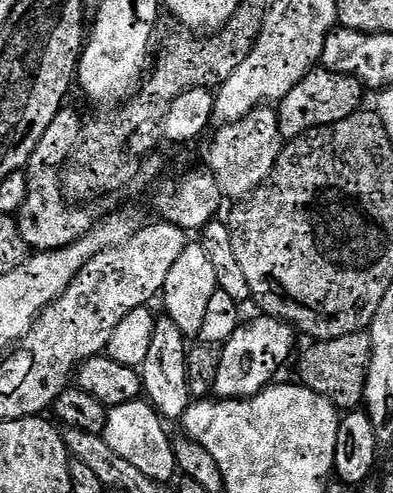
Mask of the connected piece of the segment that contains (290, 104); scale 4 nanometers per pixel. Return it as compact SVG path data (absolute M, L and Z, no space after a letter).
M316 68L302 80L297 89L290 95L283 97L277 103L278 116L276 123L279 128L280 136L284 140L293 140L317 131L319 128L334 128L338 123L359 113L362 102L362 94L364 95L364 87L362 83L354 79L346 78L343 74L331 74L329 70Z

